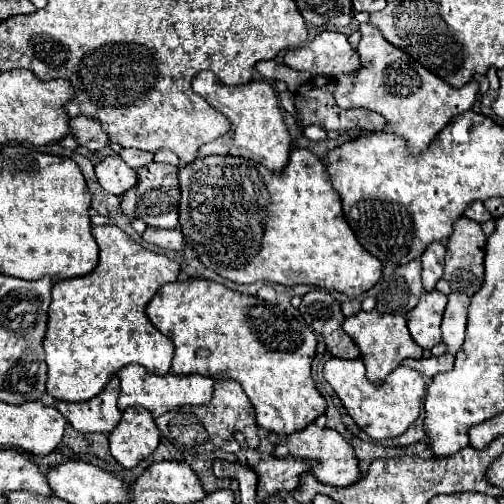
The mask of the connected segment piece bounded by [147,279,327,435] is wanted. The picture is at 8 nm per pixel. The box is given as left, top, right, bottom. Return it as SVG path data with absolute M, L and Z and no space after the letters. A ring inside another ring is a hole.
M207 279L177 281L163 285L147 307L151 323L167 335L175 345L173 373L175 375L203 375L211 379L233 379L239 381L245 395L251 399L257 425L279 435L291 435L311 425L319 415L325 413L327 403L315 389L311 379L311 361L315 359L317 337L309 325L297 319L297 311L291 305L271 305L259 297L241 295L227 289L221 283Z

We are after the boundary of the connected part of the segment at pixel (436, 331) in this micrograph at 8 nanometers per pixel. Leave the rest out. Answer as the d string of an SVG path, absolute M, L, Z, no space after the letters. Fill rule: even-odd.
M439 291L423 293L421 301L417 303L417 309L409 313L409 331L413 341L423 347L431 349L437 343L441 343L441 321L443 321L443 311L447 305L447 297Z

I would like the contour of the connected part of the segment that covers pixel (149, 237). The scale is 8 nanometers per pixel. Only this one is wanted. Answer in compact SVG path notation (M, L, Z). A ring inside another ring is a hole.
M147 227L145 233L143 233L143 239L151 245L157 245L161 249L175 249L175 251L181 251L185 249L185 239L183 239L183 233L179 229L155 229L155 227Z

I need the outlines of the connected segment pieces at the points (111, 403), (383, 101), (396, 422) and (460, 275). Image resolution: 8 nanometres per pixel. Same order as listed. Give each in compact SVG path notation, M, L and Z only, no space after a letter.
M113 377L109 385L93 399L81 403L55 401L55 407L81 433L111 433L121 421L117 399L119 399L119 381L117 377Z
M365 23L359 27L363 33L357 53L361 55L361 69L355 75L335 77L337 89L335 99L343 109L365 107L387 119L387 131L401 135L409 143L413 155L421 155L439 135L439 131L453 121L453 117L469 111L477 99L479 83L469 81L461 89L453 89L423 65L419 65L411 55L391 45L383 33Z
M331 357L325 363L325 381L333 387L337 397L343 401L345 409L353 421L375 441L399 437L407 427L419 417L421 401L425 397L425 379L417 369L397 367L381 383L371 383L365 377L365 367L361 359L337 359Z
M461 217L457 223L453 223L453 235L447 241L447 255L445 255L445 271L443 279L451 285L451 291L475 295L483 285L483 253L485 253L485 233L481 231L481 225L477 221L471 221L467 217Z

